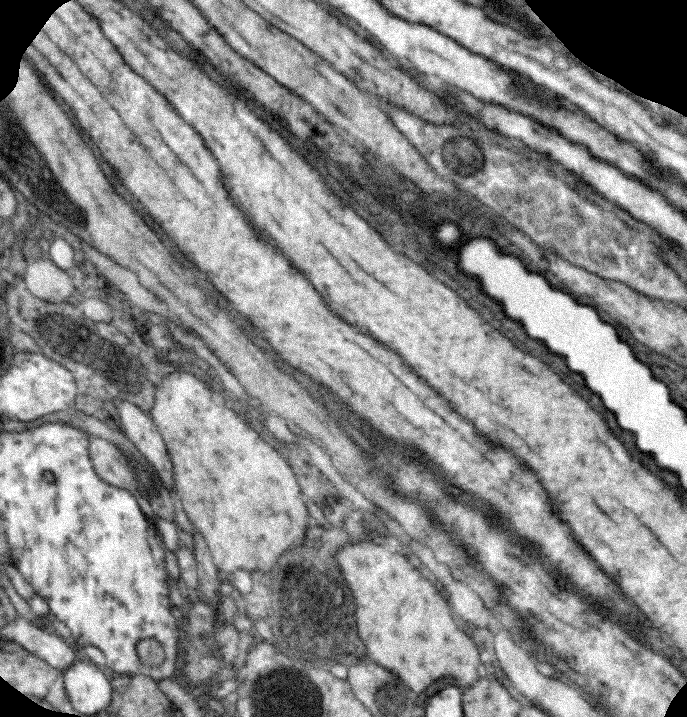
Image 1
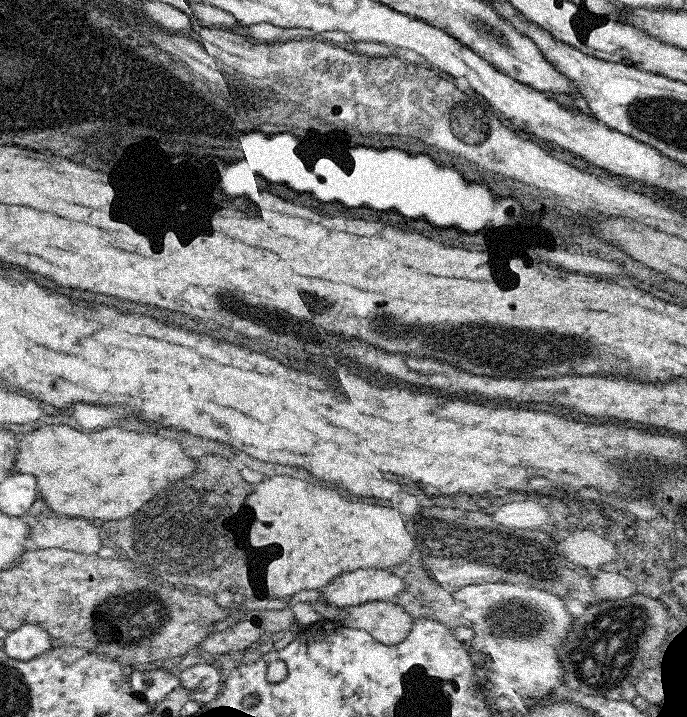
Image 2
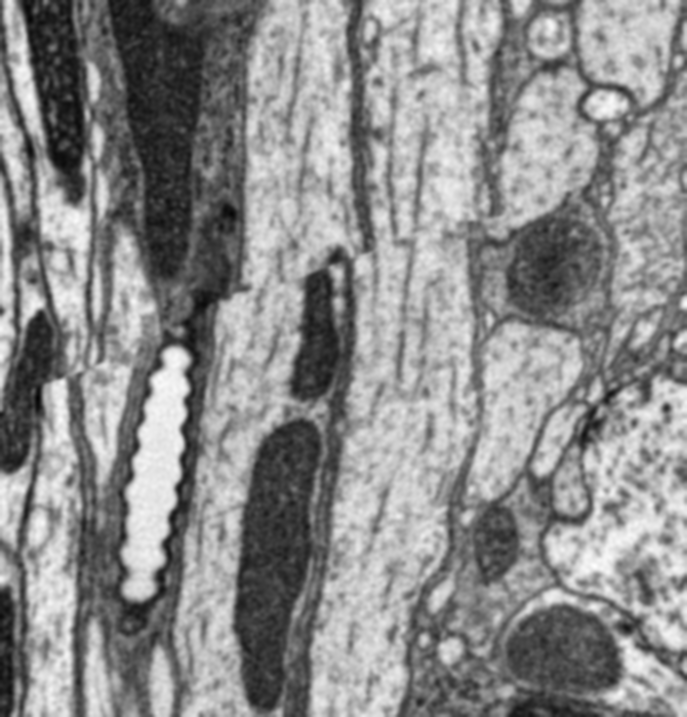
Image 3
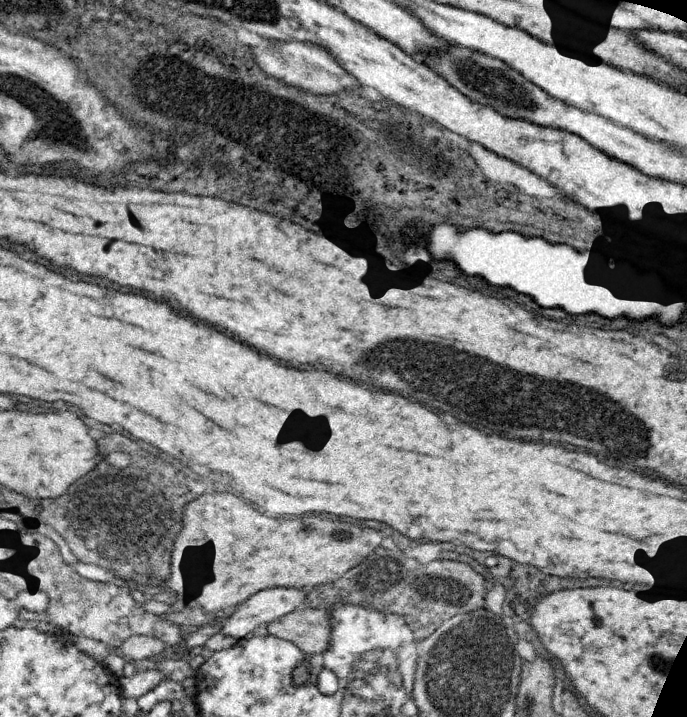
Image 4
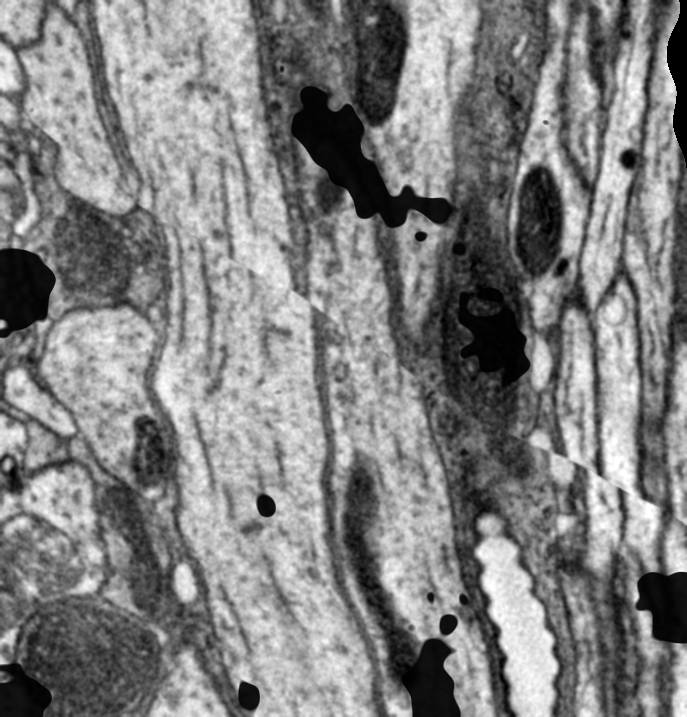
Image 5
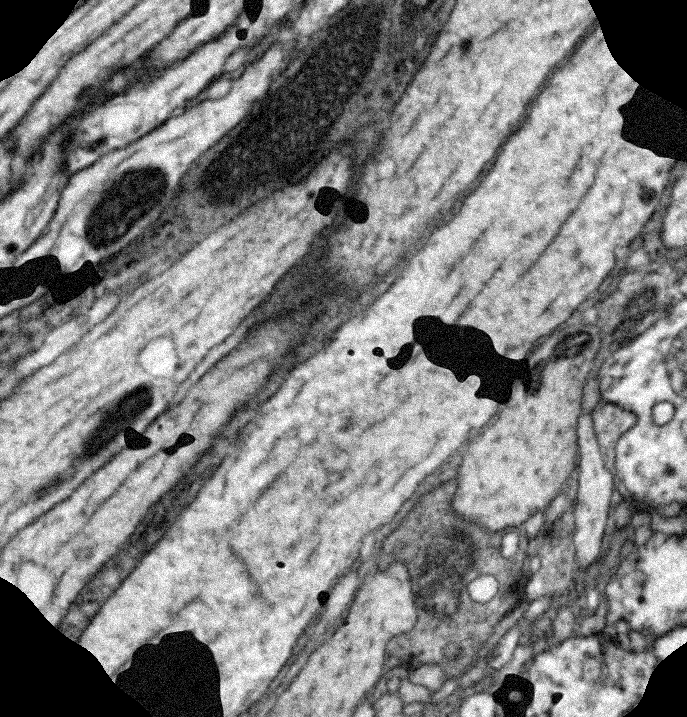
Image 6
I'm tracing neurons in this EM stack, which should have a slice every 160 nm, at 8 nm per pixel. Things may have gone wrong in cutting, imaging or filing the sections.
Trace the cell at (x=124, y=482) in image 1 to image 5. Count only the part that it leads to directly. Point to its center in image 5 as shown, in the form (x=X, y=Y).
(x=44, y=448)

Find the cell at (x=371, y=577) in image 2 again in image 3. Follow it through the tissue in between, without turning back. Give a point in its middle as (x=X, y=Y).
(x=560, y=428)

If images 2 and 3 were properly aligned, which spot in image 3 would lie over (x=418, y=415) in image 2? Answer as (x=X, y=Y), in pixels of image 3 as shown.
(x=376, y=503)

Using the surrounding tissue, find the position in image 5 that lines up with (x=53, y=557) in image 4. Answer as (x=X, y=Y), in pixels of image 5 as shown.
(x=23, y=219)

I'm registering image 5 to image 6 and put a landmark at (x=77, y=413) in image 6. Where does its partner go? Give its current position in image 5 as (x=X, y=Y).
(x=412, y=42)

